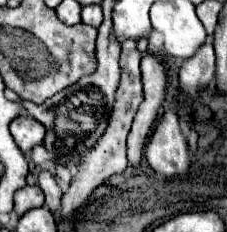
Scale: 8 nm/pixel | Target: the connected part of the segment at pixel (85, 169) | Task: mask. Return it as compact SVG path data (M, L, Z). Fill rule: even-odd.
M121 42L121 58L119 58L119 62L121 62L121 82L119 82L117 94L115 94L115 104L113 104L113 110L111 110L111 120L109 120L109 126L105 128L105 134L83 156L79 168L77 168L77 174L71 180L69 190L63 194L61 208L59 208L59 212L63 216L69 216L69 214L73 214L73 210L83 206L87 202L87 198L91 196L91 192L99 184L103 184L103 180L107 180L113 174L121 174L127 168L127 134L131 130L133 116L135 116L135 112L137 112L137 108L139 108L141 100L143 100L139 60L141 60L141 52L137 50L137 44L135 42Z

